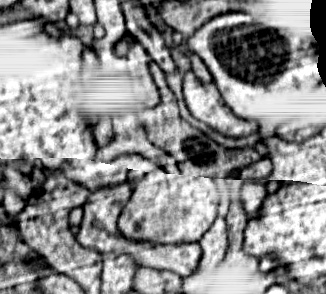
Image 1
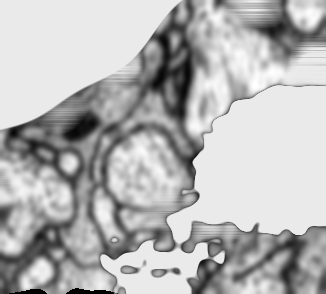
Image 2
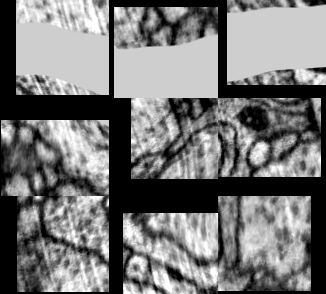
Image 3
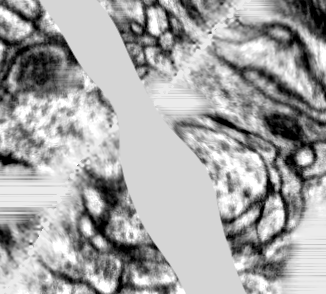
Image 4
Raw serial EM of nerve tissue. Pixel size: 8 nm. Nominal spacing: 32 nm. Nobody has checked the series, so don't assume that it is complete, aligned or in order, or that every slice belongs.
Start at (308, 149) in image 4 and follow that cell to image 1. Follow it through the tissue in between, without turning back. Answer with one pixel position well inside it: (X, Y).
(252, 194)

